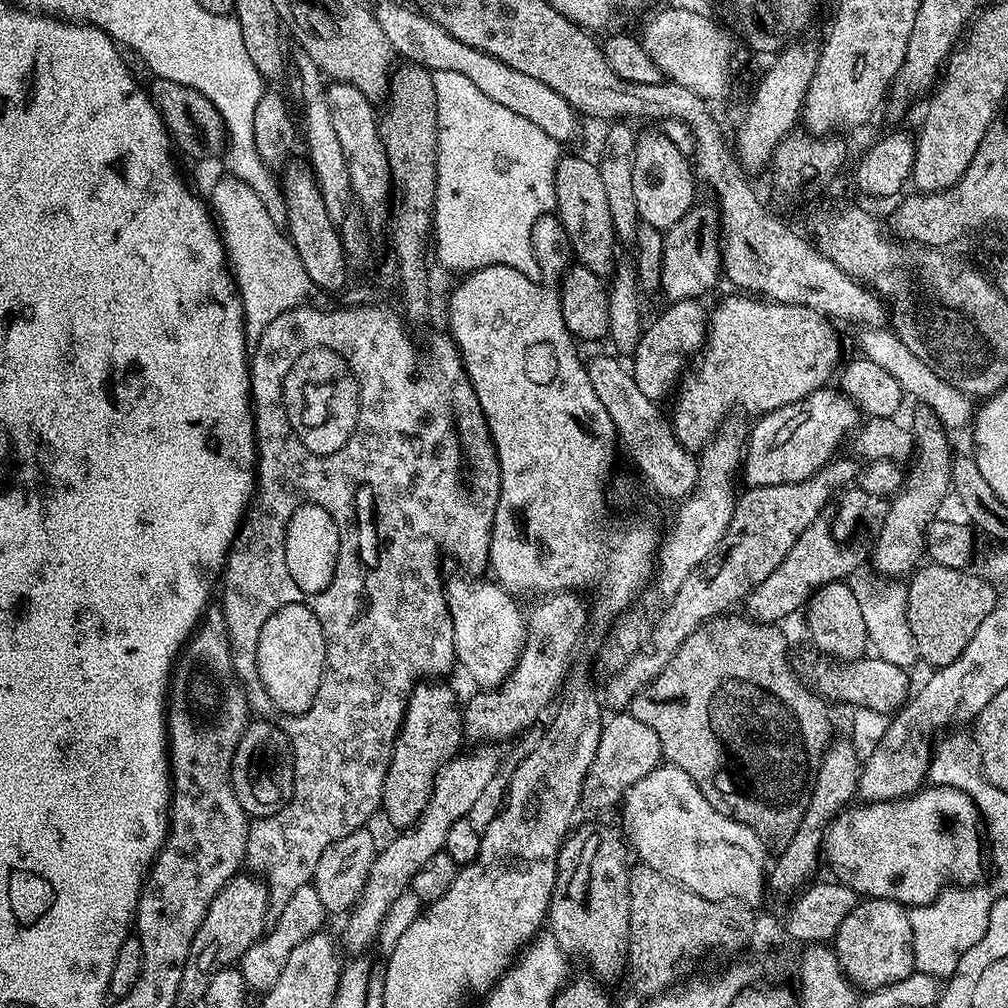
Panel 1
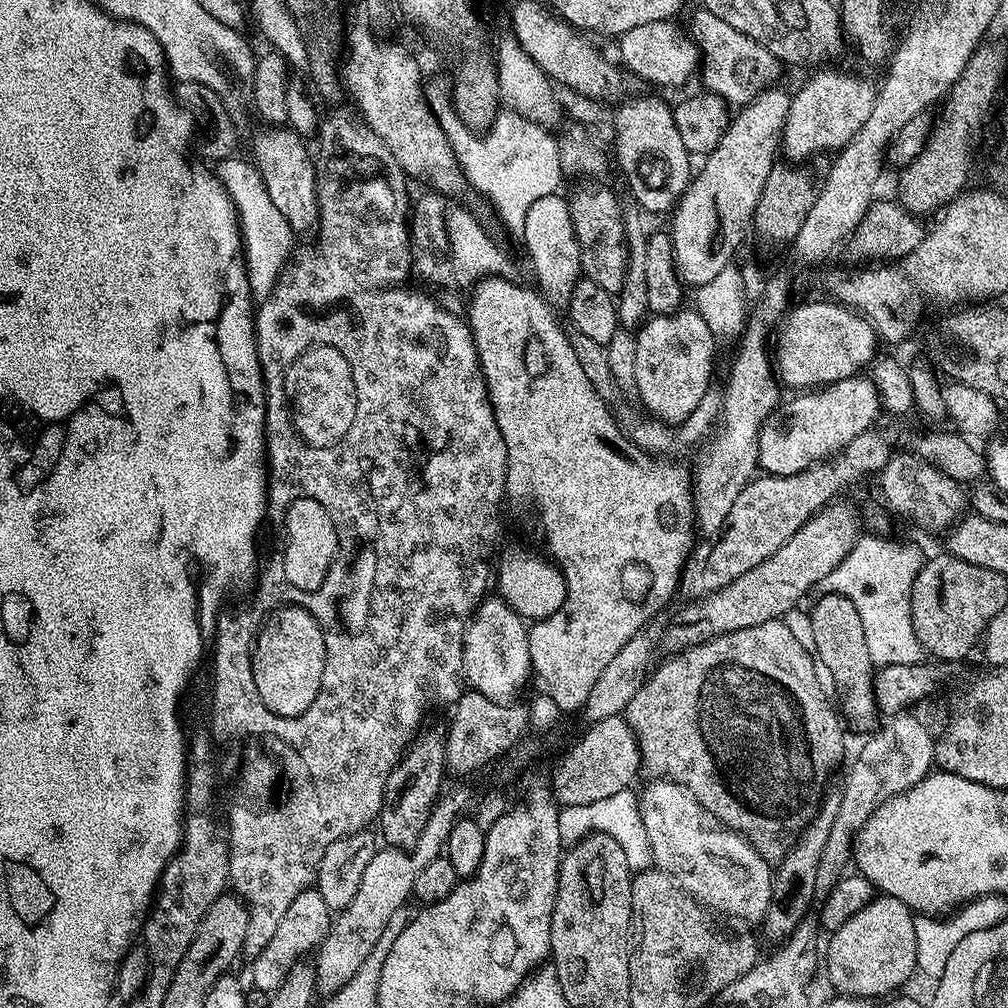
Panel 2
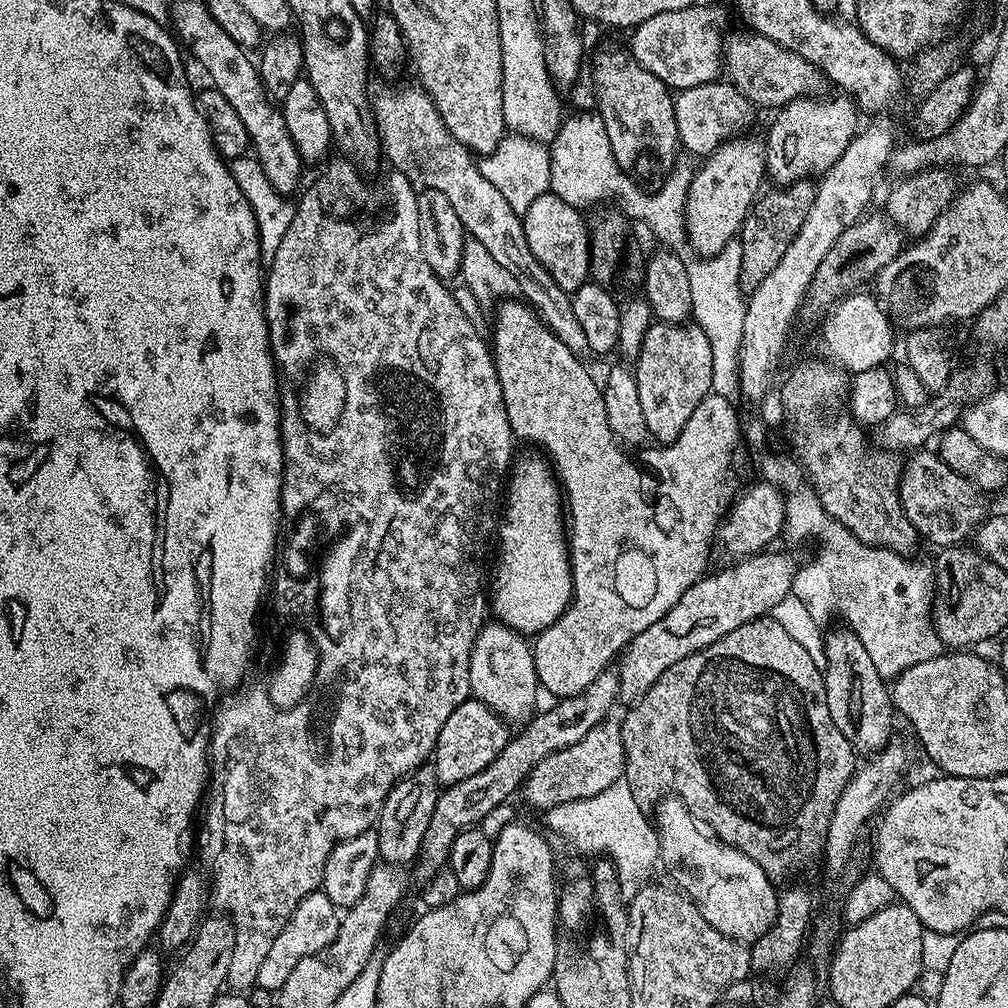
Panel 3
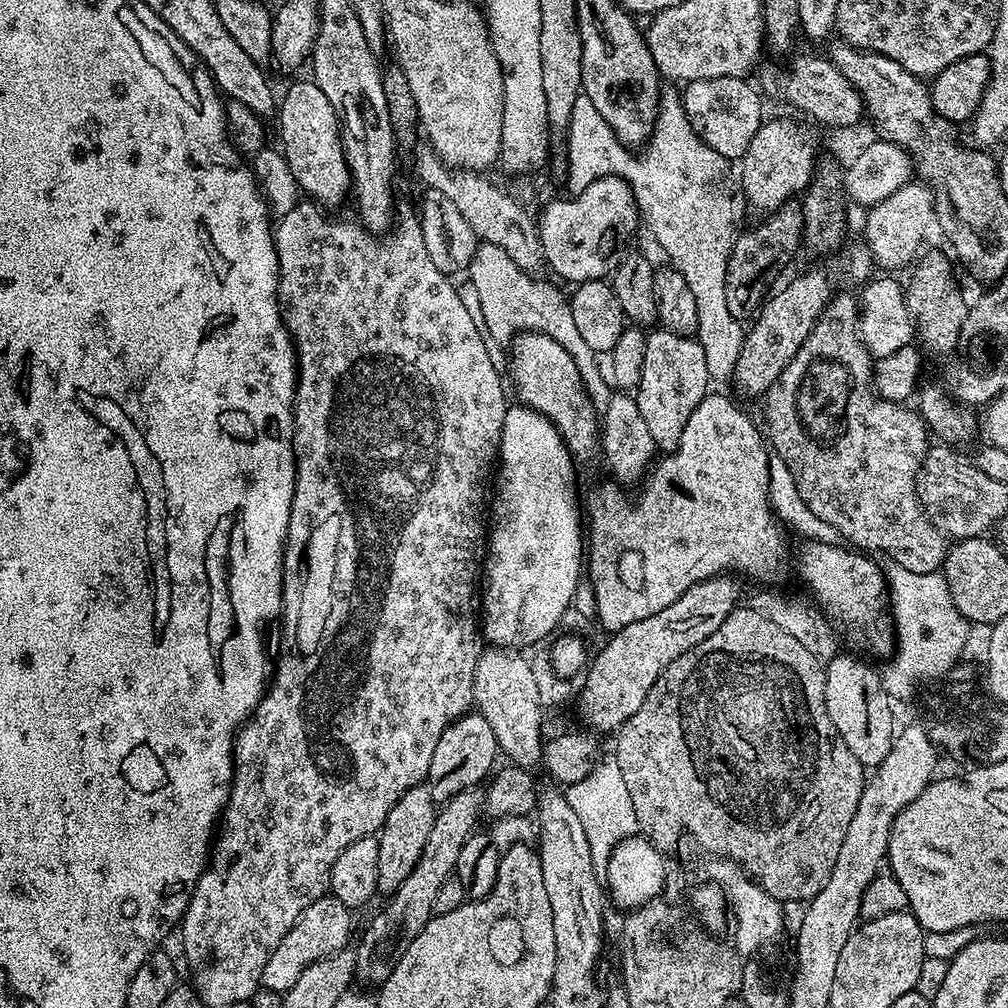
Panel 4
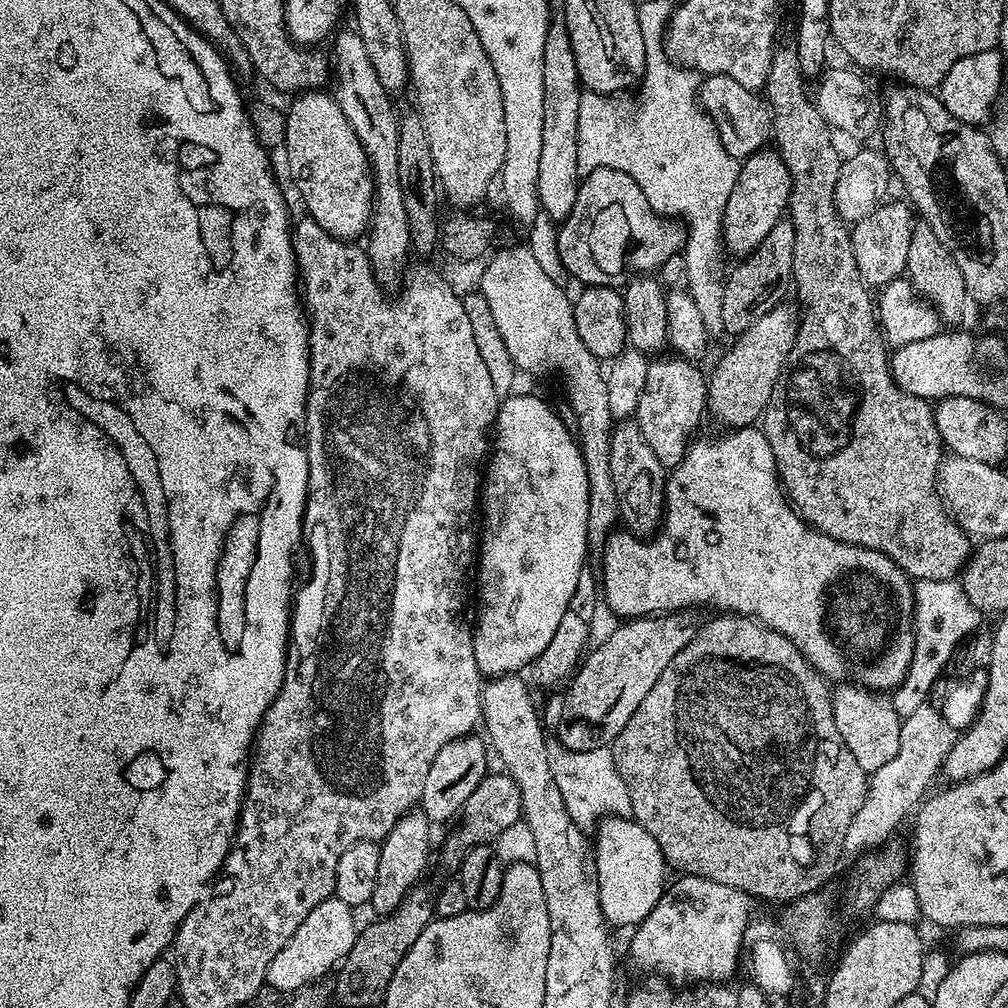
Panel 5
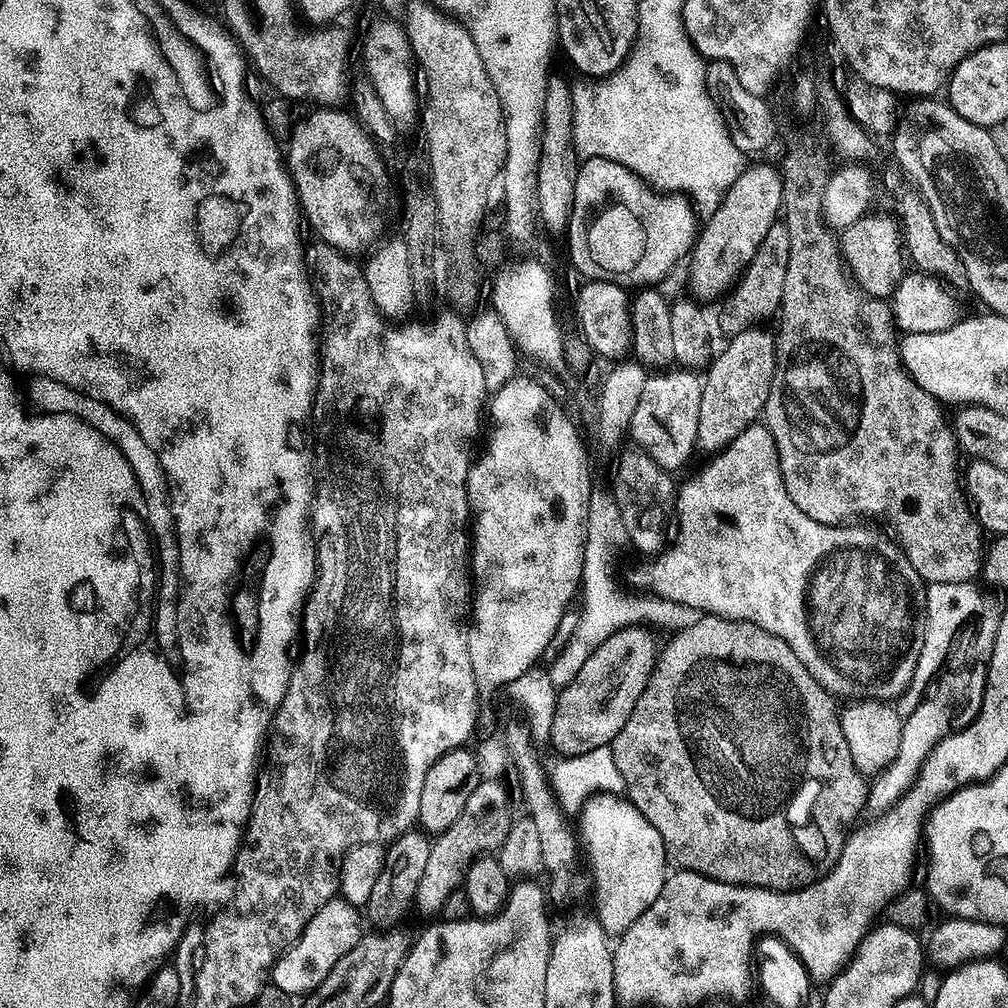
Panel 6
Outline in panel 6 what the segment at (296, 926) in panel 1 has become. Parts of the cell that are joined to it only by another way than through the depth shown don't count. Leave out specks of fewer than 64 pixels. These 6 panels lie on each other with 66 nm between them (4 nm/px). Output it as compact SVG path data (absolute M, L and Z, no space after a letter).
M342 898L326 902L326 906L322 906L322 910L318 910L314 918L310 918L310 922L306 922L306 930L302 930L298 939L277 958L270 973L270 983L293 998L304 996L307 992L308 995L315 993L326 974L330 974L334 962L338 962L342 954L350 954L350 950L358 946L362 935L360 920L362 924L361 909L350 902Z

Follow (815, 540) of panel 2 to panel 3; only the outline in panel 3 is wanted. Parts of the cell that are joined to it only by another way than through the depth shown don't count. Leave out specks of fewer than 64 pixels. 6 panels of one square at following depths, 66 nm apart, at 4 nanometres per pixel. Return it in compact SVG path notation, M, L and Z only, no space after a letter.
M772 551L737 559L721 572L701 576L654 626L646 626L642 634L635 636L618 656L619 695L625 696L628 702L635 701L682 658L718 642L718 638L730 634L730 630L738 630L746 622L769 615L771 608L788 600L798 560L784 552Z

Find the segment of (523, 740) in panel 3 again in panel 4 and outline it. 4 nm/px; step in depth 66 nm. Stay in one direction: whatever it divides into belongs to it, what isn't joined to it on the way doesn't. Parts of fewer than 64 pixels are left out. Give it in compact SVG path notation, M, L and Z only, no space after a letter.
M479 787L467 788L466 790L462 790L458 794L454 794L450 799L443 801L439 805L436 817L434 818L434 826L430 826L430 834L426 838L426 846L422 846L422 858L418 858L418 862L414 866L414 870L410 870L410 874L406 878L406 882L402 882L402 886L398 886L398 890L393 892L391 896L387 897L386 903L388 904L384 908L384 912L380 912L376 917L373 918L372 921L368 924L368 929L365 930L364 933L360 936L360 945L355 945L354 951L356 953L356 974L355 979L359 980L373 980L376 986L383 984L386 977L392 973L392 965L397 956L400 956L405 952L405 950L410 946L410 942L414 942L414 938L418 938L418 934L422 931L424 927L428 924L428 921L432 919L433 914L430 910L430 906L434 899L434 893L438 891L438 886L442 886L442 882L446 882L446 878L448 876L453 875L456 870L456 863L458 862L458 854L462 846L466 842L466 838L471 836L473 832L477 831L478 824L476 822L479 820L480 816L482 817L482 813L484 812L484 792L481 791Z

